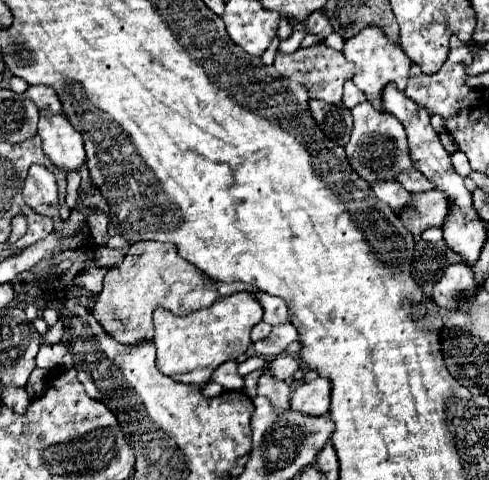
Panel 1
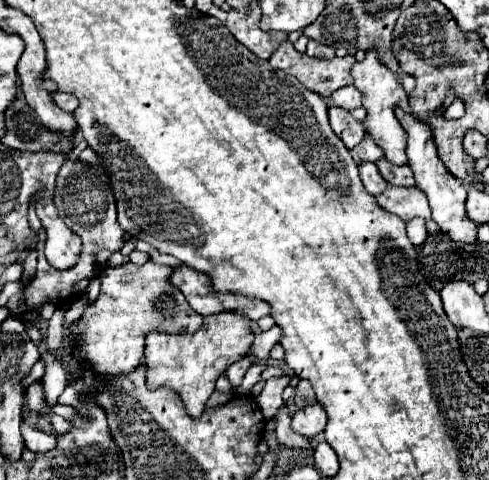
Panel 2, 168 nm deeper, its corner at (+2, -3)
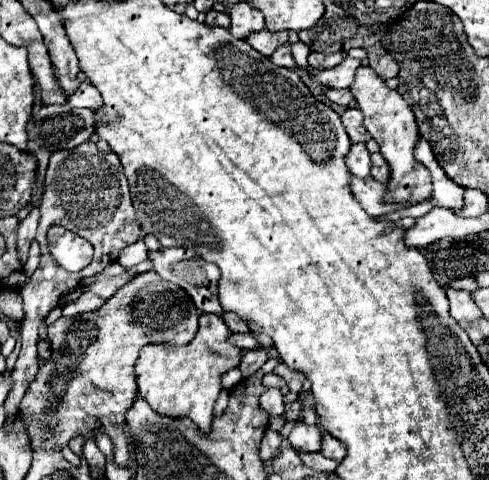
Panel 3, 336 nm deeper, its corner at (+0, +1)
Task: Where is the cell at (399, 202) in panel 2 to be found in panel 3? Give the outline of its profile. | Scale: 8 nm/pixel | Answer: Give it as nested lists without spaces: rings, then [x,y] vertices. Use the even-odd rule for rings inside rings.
[[[350,176],[350,192],[354,194],[354,198],[362,204],[362,208],[370,214],[370,216],[380,216],[380,214],[388,214],[388,212],[394,212],[396,208],[400,208],[400,206],[396,206],[396,204],[384,204],[382,202],[382,194],[386,192],[386,184],[380,184],[380,182],[376,182],[376,180],[372,180],[370,176],[368,178],[358,178],[358,176]]]

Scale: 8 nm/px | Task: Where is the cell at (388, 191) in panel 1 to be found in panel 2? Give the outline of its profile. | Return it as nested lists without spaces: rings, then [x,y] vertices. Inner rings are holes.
[[[362,164],[360,166],[360,178],[362,178],[366,192],[372,196],[378,196],[388,188],[388,182],[380,176],[376,164]]]

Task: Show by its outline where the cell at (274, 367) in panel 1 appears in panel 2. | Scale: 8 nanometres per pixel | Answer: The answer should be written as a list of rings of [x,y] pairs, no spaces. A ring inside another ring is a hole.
[[[278,376],[278,378],[266,380],[264,390],[262,390],[262,394],[258,396],[258,406],[260,406],[260,410],[262,410],[262,414],[264,414],[266,420],[270,420],[270,418],[276,414],[276,410],[284,404],[284,400],[282,400],[282,390],[284,390],[288,384],[290,384],[290,376]]]

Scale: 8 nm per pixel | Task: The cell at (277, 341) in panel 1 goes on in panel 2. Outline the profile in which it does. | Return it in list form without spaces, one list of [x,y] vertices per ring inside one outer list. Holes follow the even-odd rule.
[[[272,326],[270,330],[258,334],[250,346],[250,354],[254,354],[254,358],[258,360],[268,360],[270,358],[270,350],[280,342],[282,336],[282,328],[280,326]]]

